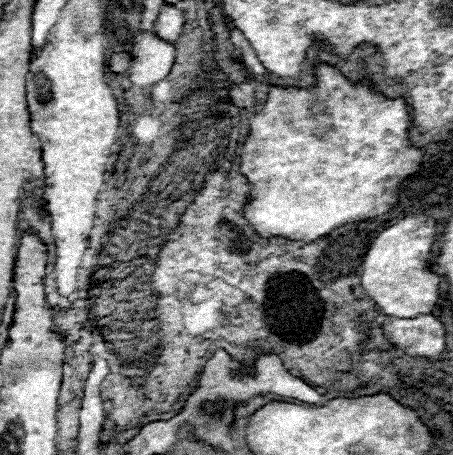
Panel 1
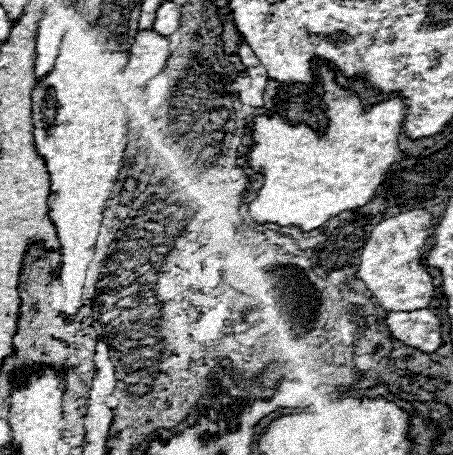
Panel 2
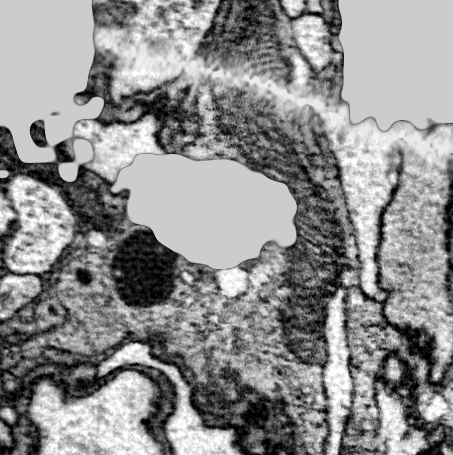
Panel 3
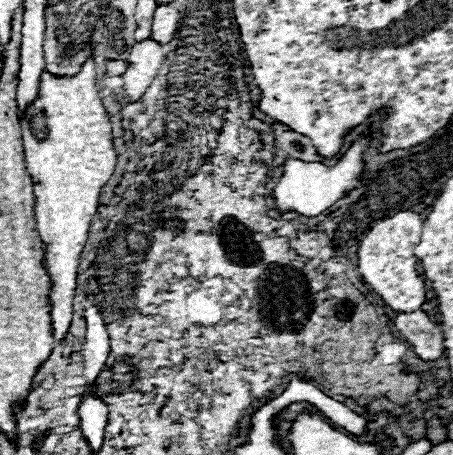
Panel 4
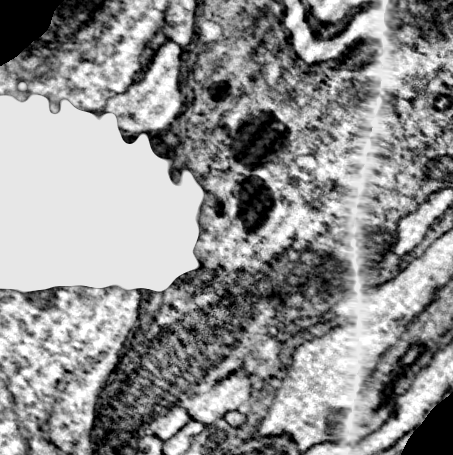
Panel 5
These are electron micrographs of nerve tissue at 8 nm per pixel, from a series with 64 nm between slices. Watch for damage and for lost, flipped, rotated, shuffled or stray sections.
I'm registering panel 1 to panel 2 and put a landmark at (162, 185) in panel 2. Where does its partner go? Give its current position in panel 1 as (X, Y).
(156, 179)

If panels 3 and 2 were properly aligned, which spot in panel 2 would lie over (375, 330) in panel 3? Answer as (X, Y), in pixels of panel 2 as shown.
(64, 369)

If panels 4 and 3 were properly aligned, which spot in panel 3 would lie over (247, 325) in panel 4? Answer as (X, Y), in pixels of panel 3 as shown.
(182, 294)

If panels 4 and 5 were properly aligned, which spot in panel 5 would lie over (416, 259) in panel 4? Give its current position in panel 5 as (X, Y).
(132, 83)

